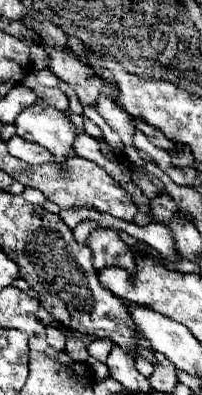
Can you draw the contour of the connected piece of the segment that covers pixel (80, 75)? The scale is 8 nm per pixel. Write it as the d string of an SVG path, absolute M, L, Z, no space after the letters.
M40 43L44 47L44 51L50 55L50 71L66 81L68 85L72 85L72 89L76 91L82 107L94 107L98 103L98 95L106 95L112 101L116 101L114 97L114 89L106 87L100 77L96 77L94 69L84 65L82 61L78 61L72 53L66 53L64 49L54 49L48 47L44 43Z

